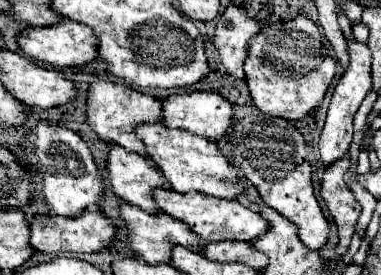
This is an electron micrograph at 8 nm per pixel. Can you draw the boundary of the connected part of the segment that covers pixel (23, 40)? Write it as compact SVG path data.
M60 19L56 25L46 27L28 27L18 35L18 45L24 51L24 55L54 67L76 67L98 57L96 37L92 35L92 29L72 19Z

